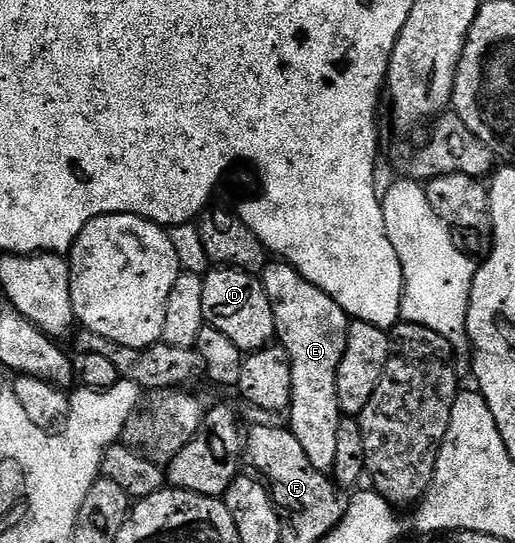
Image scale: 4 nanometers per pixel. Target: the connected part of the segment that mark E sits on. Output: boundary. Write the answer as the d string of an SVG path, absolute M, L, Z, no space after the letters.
M283 261L269 262L264 268L262 282L266 289L266 297L270 297L270 309L274 309L274 325L279 346L286 349L292 366L292 406L290 429L294 437L298 437L298 445L310 457L310 465L325 473L331 472L334 465L336 443L338 441L338 425L342 412L338 405L338 365L342 361L342 353L348 340L350 317L322 289L318 289L306 277L299 275L289 263Z

